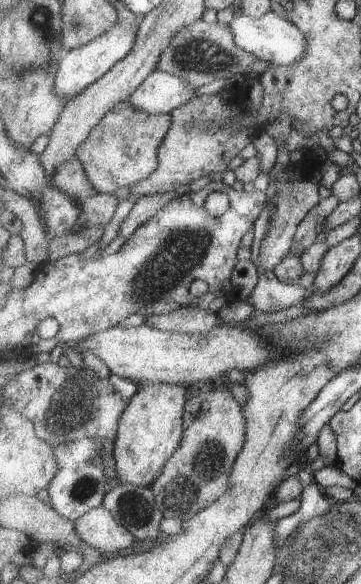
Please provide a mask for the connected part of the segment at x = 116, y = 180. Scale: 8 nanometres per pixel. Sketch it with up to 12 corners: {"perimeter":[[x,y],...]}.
{"perimeter":[[119,103],[79,147],[89,181],[114,194],[150,177],[170,114]]}

